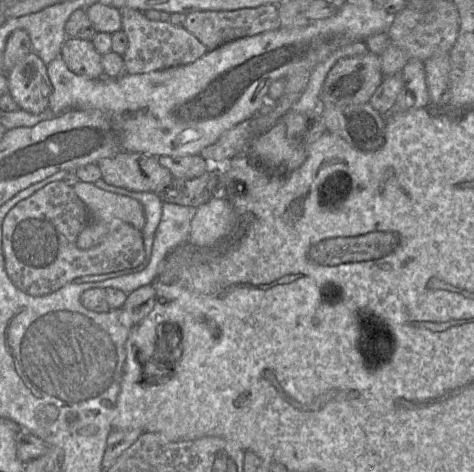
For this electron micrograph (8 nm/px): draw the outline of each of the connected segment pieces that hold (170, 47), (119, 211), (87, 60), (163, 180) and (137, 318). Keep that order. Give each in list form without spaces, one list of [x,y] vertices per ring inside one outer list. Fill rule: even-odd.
[[[119,9],[122,31],[127,35],[128,46],[124,53],[124,72],[142,74],[175,66],[190,64],[207,53],[207,48],[185,28],[178,28],[168,21],[149,20],[142,11]]]
[[[78,181],[72,188],[92,218],[92,222],[77,237],[78,248],[86,250],[98,245],[107,234],[109,224],[114,220],[129,223],[138,230],[143,229],[144,210],[137,200],[105,191],[90,182]]]
[[[68,37],[59,55],[75,74],[88,78],[100,78],[104,75],[102,55],[89,40]]]
[[[121,151],[97,162],[106,183],[137,192],[158,193],[174,178],[157,157]]]
[[[152,283],[129,293],[122,306],[122,323],[136,326],[152,311],[155,303],[156,290]]]

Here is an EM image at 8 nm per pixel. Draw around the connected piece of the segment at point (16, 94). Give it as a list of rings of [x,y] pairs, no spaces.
[[[33,51],[4,74],[11,96],[21,110],[38,114],[48,109],[52,84],[46,64]]]

